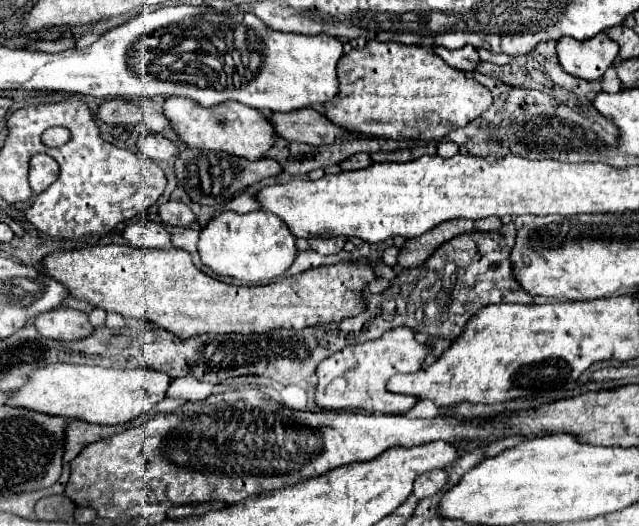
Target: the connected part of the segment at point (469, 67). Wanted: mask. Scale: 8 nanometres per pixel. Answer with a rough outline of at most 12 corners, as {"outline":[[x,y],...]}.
{"outline":[[471,45],[457,51],[435,47],[449,65],[473,73],[481,63]]}

